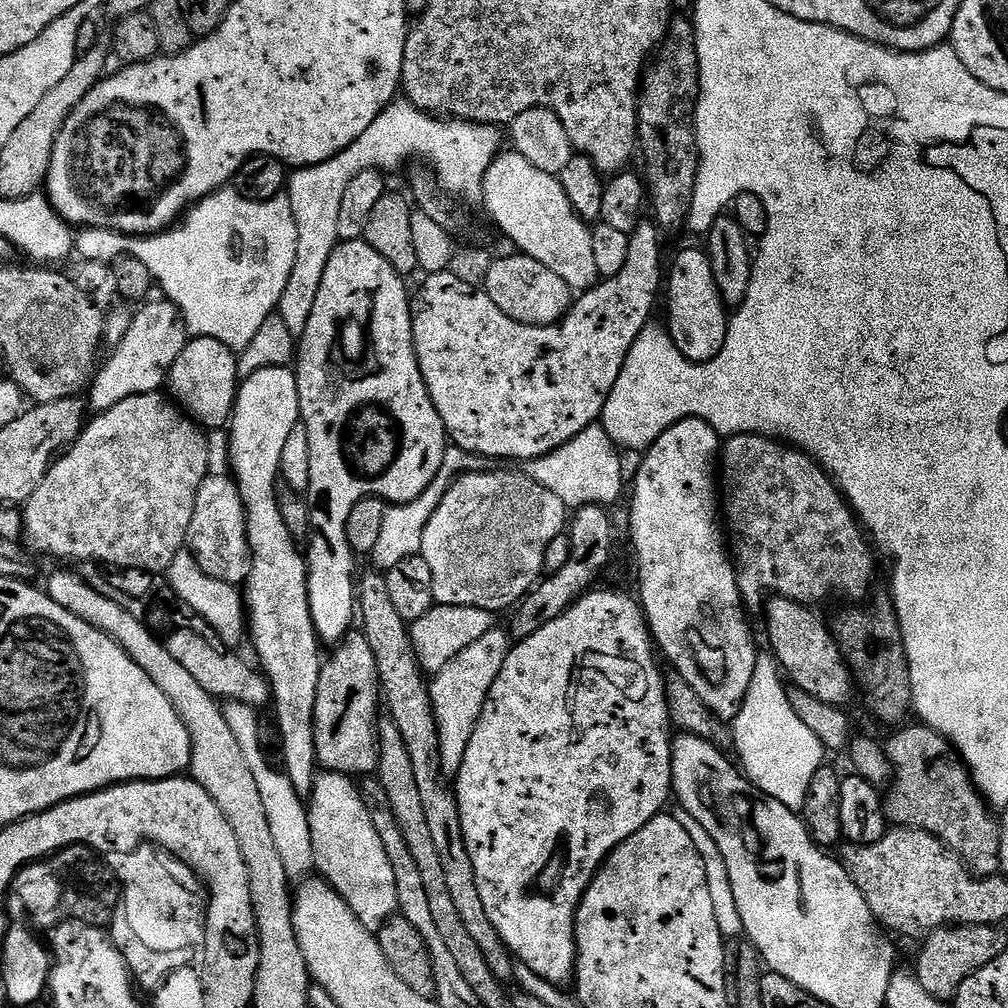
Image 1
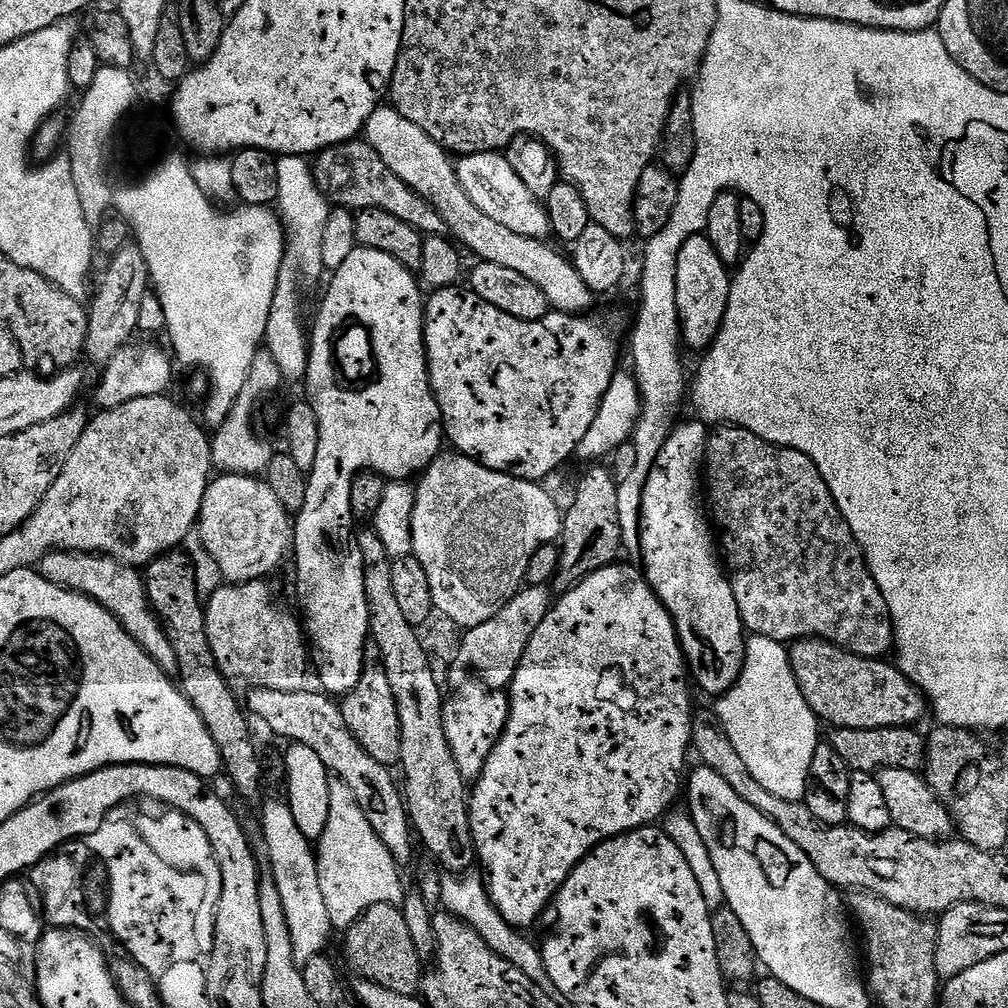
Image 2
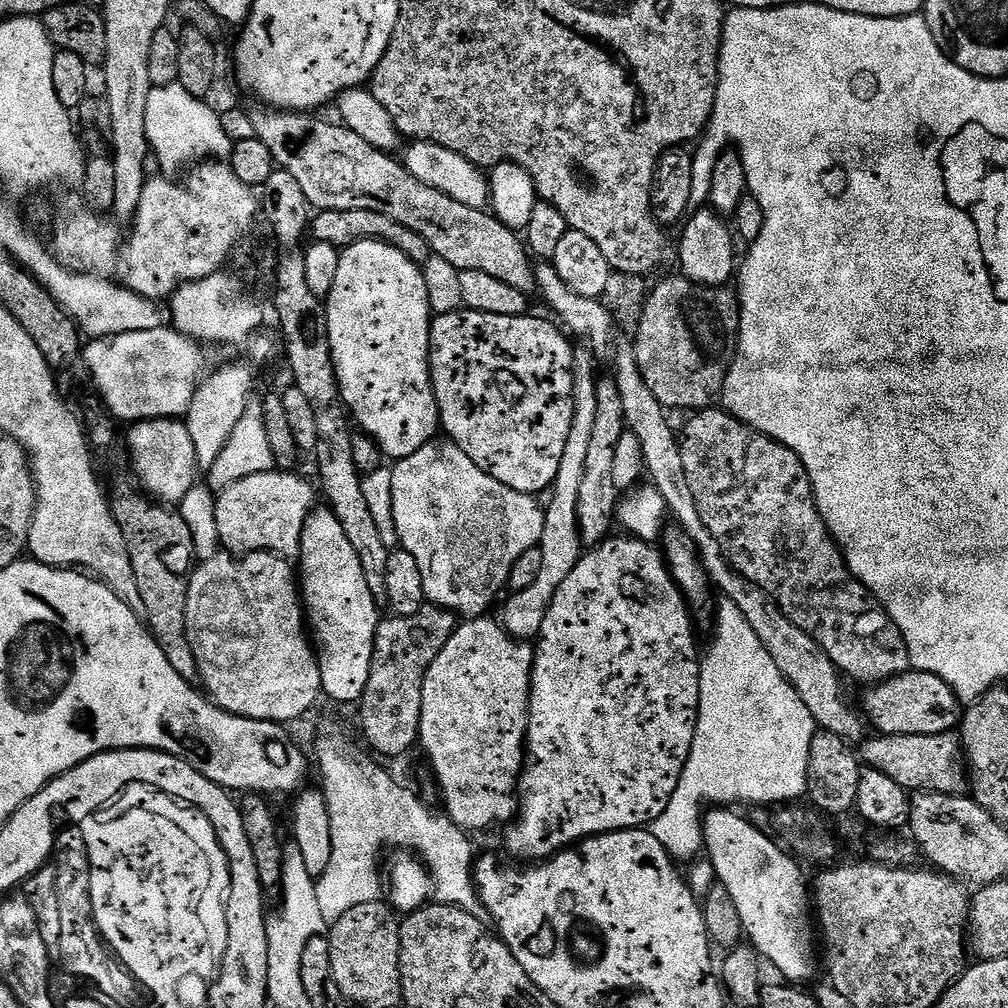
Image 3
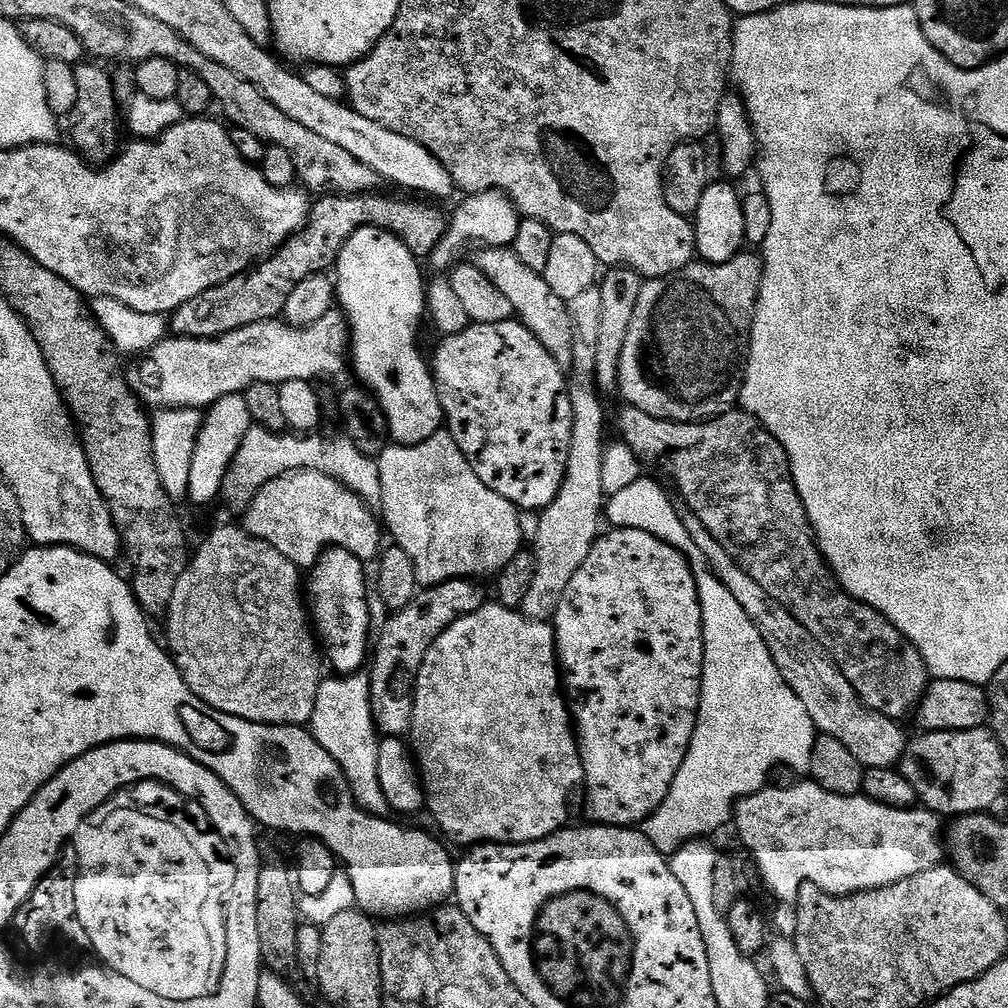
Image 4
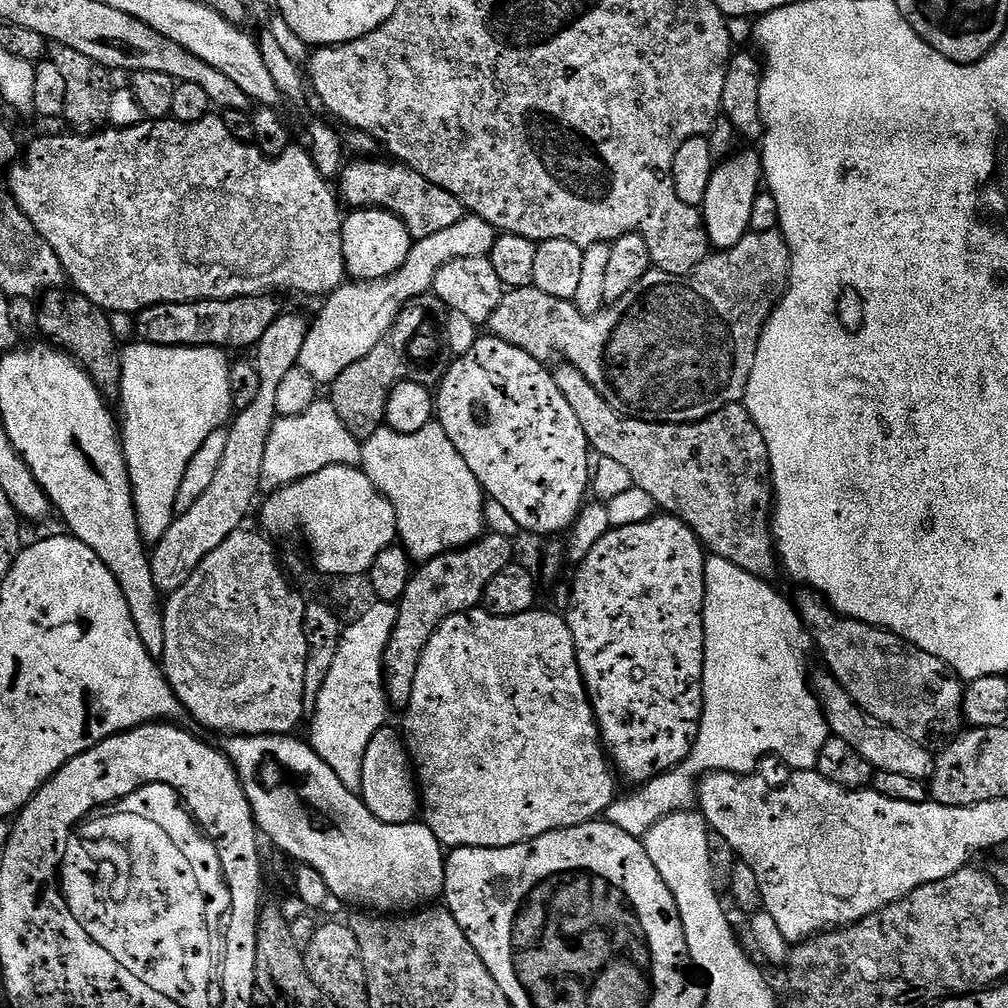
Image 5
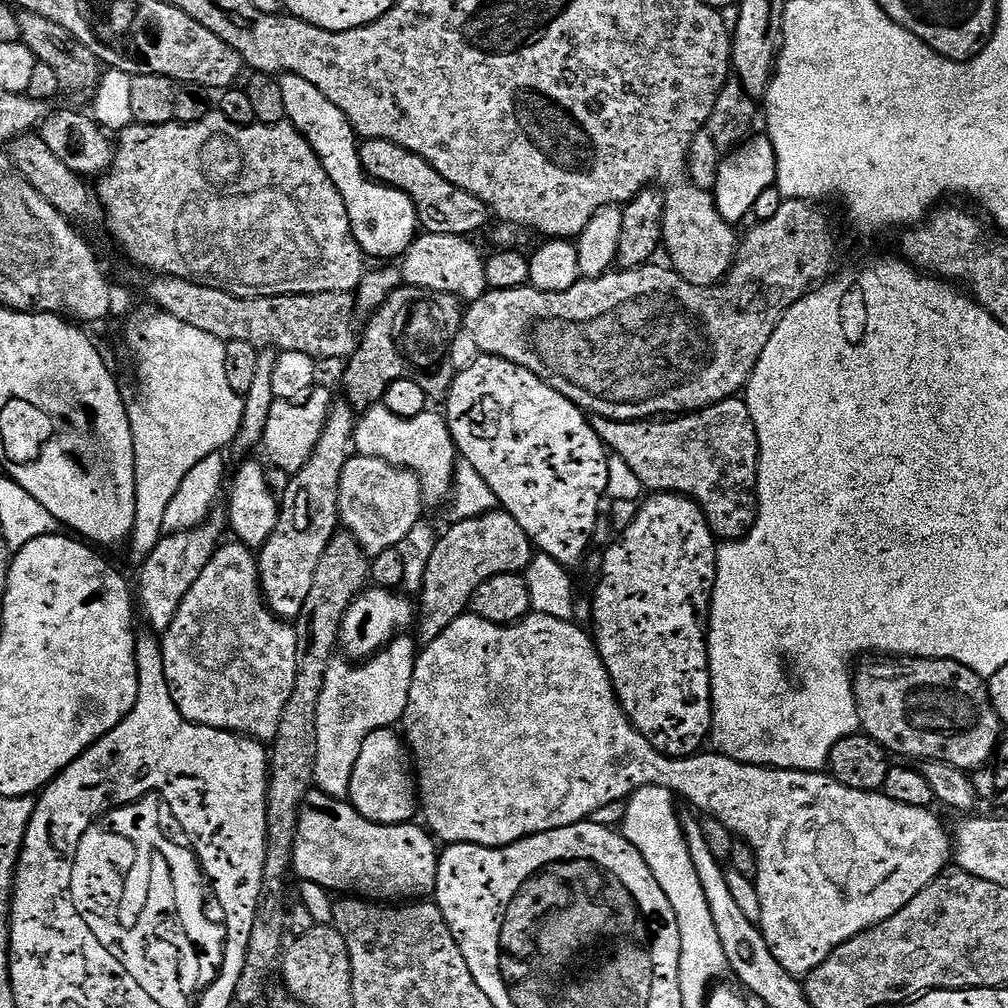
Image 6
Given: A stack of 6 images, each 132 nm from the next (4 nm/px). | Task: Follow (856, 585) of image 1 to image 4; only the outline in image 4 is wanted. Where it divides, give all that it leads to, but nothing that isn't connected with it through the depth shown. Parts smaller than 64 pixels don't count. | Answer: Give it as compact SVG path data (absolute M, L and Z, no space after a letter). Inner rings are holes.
M629 407L620 420L619 439L632 448L645 465L656 464L664 456L668 476L680 491L687 511L697 516L706 530L748 571L750 578L762 586L775 600L820 643L854 686L867 708L897 722L913 711L924 697L930 683L928 667L922 654L878 610L858 602L837 582L824 555L816 544L810 522L802 506L792 477L788 475L788 456L784 447L746 411L729 410L707 420L677 424L675 420L659 420L642 410Z

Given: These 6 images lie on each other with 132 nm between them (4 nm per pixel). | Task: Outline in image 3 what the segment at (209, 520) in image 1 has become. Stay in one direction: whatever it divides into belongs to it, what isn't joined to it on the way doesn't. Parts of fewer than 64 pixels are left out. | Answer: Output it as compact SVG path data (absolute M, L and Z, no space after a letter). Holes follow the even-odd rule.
M279 470L234 482L234 486L219 493L214 501L223 551L238 556L245 556L247 552L275 552L285 558L299 557L304 523L314 510L316 496L318 500L317 489L313 488L300 474Z

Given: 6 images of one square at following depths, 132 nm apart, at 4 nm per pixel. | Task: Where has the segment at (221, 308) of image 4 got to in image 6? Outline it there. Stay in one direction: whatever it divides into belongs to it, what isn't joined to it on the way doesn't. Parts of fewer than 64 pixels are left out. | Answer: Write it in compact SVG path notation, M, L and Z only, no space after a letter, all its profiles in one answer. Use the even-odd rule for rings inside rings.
M364 140L360 144L360 161L369 178L402 190L410 202L414 202L419 227L425 233L472 238L475 237L475 232L489 227L490 213L482 201L474 198L474 194L454 186L454 182L446 182L446 178L442 178L442 174L438 174L438 170L434 170L426 158L418 158L418 154L406 150L406 146L385 140Z

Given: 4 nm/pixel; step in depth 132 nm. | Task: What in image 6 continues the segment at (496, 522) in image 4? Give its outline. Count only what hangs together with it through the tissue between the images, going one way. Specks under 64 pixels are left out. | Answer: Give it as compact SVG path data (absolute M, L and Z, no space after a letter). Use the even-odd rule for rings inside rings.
M377 406L367 409L356 421L356 433L352 439L355 451L362 456L370 458L382 458L386 462L390 462L399 468L406 468L410 472L414 472L420 479L420 489L424 495L425 505L440 504L449 499L452 495L453 476L458 461L458 453L456 444L452 440L452 435L448 429L447 419L443 415L440 416L433 410L426 410L422 414L418 414L414 418L402 418L398 414L394 414L388 408Z

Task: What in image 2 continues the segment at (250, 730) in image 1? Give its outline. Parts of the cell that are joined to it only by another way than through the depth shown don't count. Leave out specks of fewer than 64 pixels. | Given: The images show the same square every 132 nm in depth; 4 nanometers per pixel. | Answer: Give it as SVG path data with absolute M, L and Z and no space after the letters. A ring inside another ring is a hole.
M287 799L263 801L264 809L260 812L258 823L260 833L264 836L266 857L272 866L270 875L278 886L278 895L282 898L282 910L286 910L286 926L290 926L290 942L294 942L294 958L303 965L310 958L321 955L334 935L334 929L326 901L322 898L322 889L318 887L318 866L313 841L302 834L302 829L294 822L294 814L290 814Z

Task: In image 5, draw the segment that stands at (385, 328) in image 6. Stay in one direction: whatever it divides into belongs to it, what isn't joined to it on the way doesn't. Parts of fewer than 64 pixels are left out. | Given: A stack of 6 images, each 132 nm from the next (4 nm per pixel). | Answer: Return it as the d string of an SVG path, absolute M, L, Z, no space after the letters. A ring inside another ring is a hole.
M387 336L378 342L378 346L366 358L358 358L354 366L346 366L342 374L330 386L330 399L334 410L338 410L338 418L354 434L358 441L366 441L376 433L379 428L385 427L388 414L388 399L392 389L396 387L396 376L404 372L404 360L400 360L400 340L392 344Z

